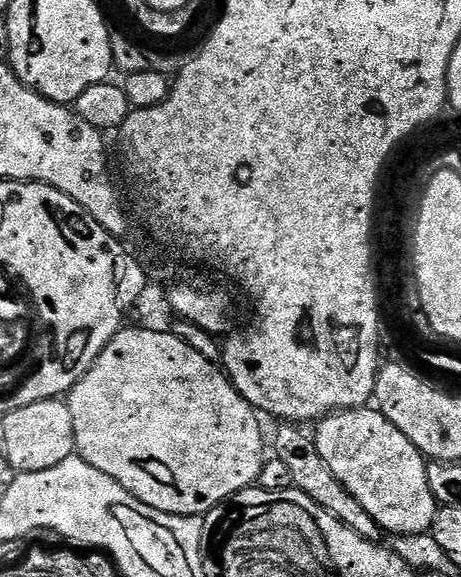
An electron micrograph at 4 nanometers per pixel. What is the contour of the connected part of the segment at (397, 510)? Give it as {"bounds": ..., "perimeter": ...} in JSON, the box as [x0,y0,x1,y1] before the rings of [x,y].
{"bounds":[314,407,437,537],"perimeter":[[[374,407],[341,409],[322,418],[314,429],[315,446],[329,463],[329,471],[383,530],[401,537],[430,530],[437,502],[429,487],[428,462],[383,413]]]}

